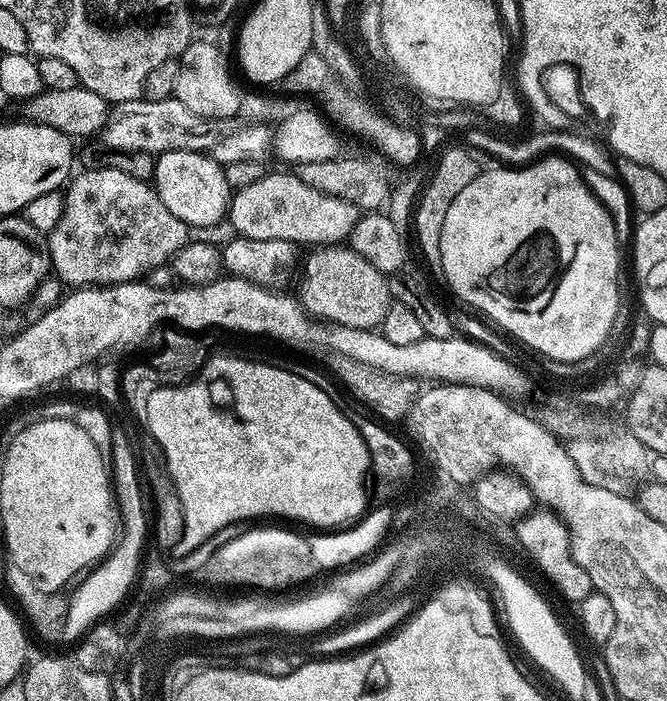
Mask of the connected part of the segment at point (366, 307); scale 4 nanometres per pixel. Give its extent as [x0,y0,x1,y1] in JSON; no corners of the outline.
[298,246,390,329]

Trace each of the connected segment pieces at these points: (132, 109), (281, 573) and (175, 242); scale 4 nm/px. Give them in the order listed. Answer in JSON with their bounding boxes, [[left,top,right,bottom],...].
[[102,99,218,153],[202,526,318,588],[46,168,190,286]]

